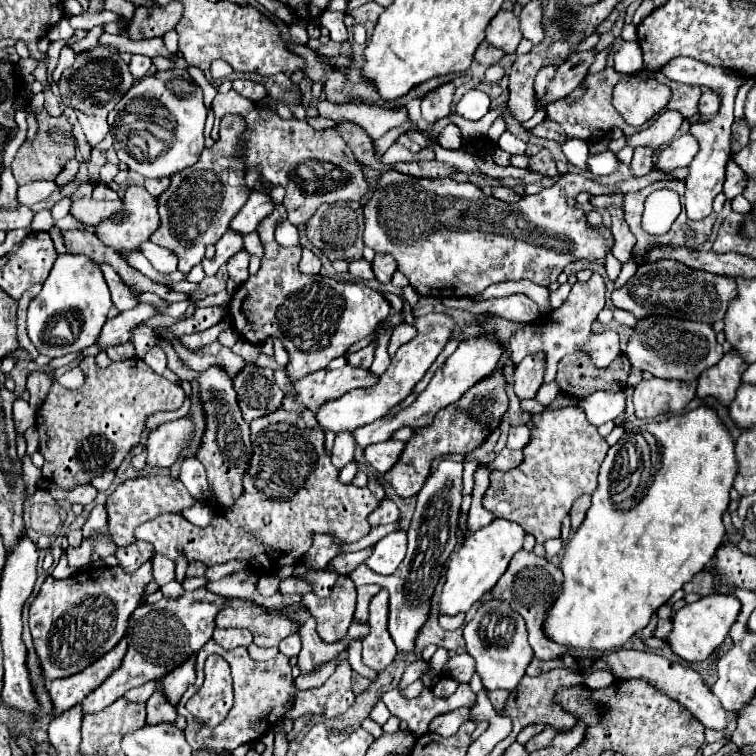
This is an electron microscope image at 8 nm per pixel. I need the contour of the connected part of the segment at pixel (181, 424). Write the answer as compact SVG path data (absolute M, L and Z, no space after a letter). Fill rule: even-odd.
M182 417L178 421L162 423L148 435L146 441L146 463L150 467L172 467L180 457L182 451L188 449L188 441L194 433L192 421Z

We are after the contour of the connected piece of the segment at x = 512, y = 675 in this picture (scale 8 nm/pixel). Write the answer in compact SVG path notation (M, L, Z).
M494 597L482 599L474 617L464 623L462 635L466 641L468 655L472 655L476 661L476 673L482 677L482 683L488 691L494 689L512 691L524 677L524 671L530 659L534 657L532 647L528 643L524 619L508 603Z

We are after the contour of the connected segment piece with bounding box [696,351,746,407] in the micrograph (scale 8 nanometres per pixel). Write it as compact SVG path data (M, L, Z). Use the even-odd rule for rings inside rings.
M736 351L724 355L718 365L700 375L696 397L714 397L720 405L728 407L736 397L736 389L740 387L740 375L744 373L744 369L746 363L738 357Z

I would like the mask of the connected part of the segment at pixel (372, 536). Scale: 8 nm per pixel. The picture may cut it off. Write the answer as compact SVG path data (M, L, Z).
M400 519L396 523L380 525L373 527L370 533L363 537L360 541L346 544L341 548L340 554L347 554L351 552L356 552L361 549L365 549L371 545L376 544L379 540L384 538L389 533L400 529Z

